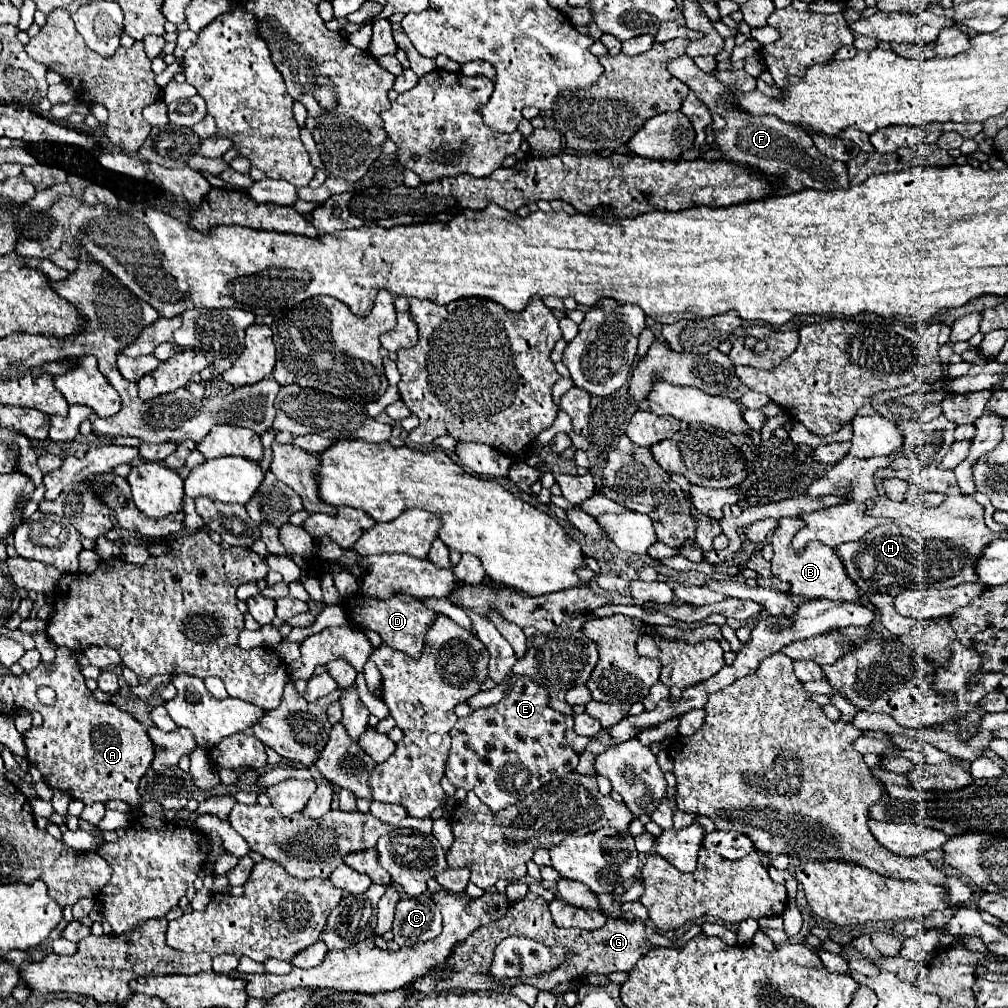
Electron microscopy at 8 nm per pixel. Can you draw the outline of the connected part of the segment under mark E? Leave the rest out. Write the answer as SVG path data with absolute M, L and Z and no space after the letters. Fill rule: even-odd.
M520 675L512 676L510 685L498 704L456 722L444 772L456 788L474 792L492 812L524 800L542 784L574 772L578 764L578 754L564 744L564 714L548 708L546 688Z

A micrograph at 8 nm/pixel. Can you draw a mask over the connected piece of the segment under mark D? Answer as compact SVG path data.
M354 594L352 600L348 600L344 604L346 608L346 614L350 618L352 624L356 624L358 628L368 628L368 630L374 630L382 636L382 640L398 650L398 652L404 652L412 658L420 658L422 656L422 650L424 650L424 636L428 632L428 628L434 624L434 620L438 618L438 612L426 608L420 600L408 596L408 594L394 594L390 596L388 600L376 600L376 598L370 598L370 596L364 596L364 594Z

